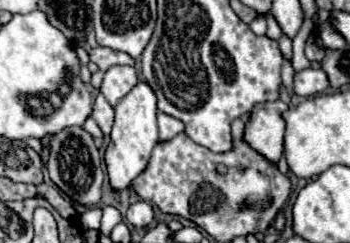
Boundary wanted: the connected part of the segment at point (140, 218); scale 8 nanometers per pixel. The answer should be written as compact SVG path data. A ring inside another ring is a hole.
M138 201L134 205L130 205L128 213L126 213L128 223L132 223L134 227L148 227L154 219L154 211L146 201Z

